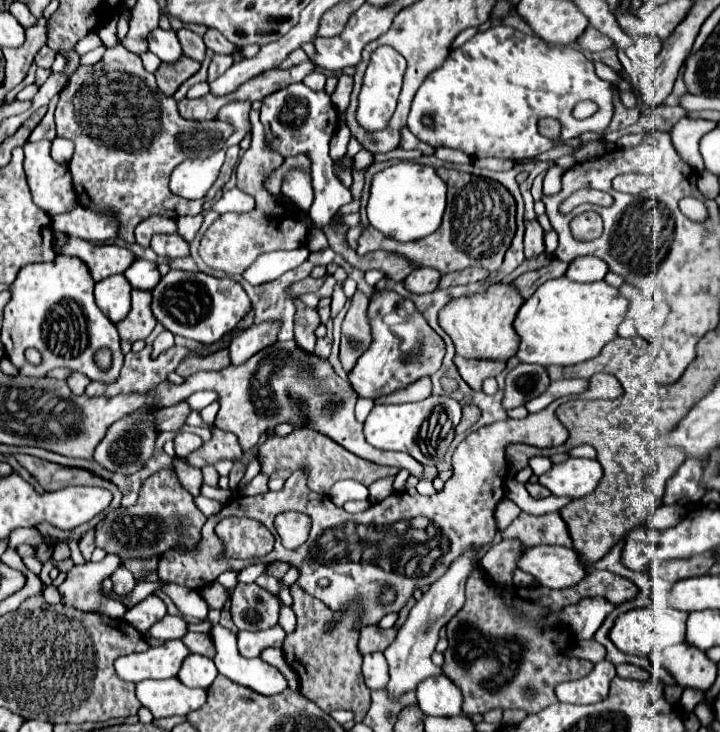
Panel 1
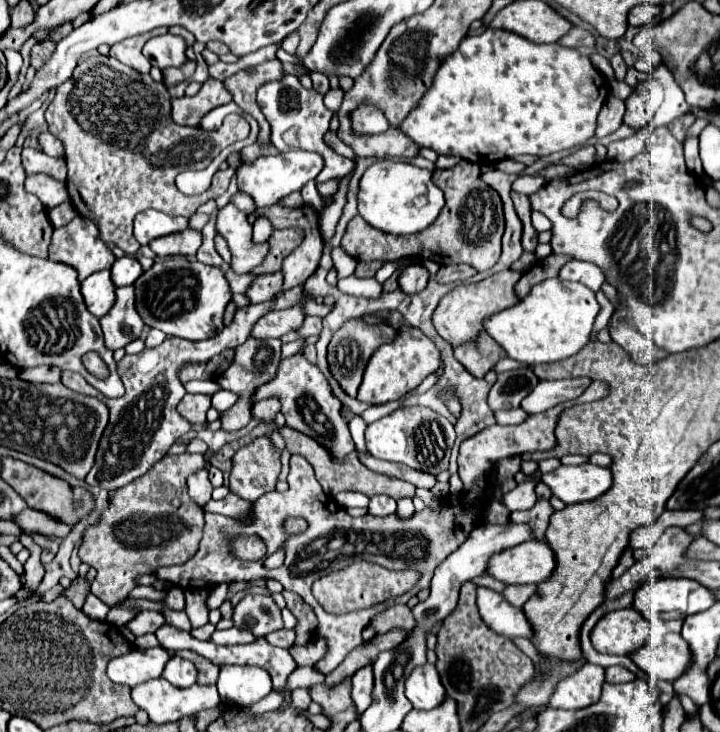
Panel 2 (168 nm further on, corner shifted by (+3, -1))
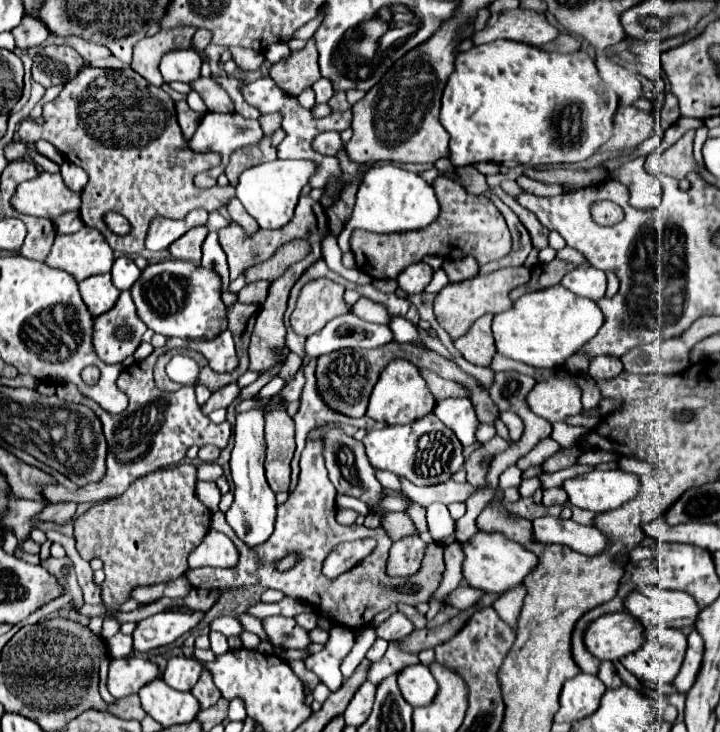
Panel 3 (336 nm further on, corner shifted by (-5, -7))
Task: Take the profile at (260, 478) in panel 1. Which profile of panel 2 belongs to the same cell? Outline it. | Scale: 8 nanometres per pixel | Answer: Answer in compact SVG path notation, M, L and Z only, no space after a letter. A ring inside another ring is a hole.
M256 438L252 444L240 448L234 454L234 468L230 474L230 490L246 500L256 500L266 492L272 492L280 474L280 454L276 454L270 446L268 438Z

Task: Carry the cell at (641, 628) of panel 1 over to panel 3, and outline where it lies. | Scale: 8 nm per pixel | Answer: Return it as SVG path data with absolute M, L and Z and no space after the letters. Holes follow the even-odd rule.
M628 612L604 614L584 630L584 646L598 660L620 660L644 642L644 628Z

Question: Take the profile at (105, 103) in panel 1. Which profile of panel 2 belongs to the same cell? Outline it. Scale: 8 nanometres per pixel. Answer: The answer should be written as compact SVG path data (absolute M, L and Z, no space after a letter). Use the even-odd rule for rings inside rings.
M90 56L80 62L64 84L56 88L56 96L46 110L46 122L50 134L54 134L64 144L64 156L68 164L68 194L72 206L78 214L90 218L100 232L100 240L106 244L116 244L126 254L136 254L140 248L132 236L134 216L142 210L154 208L170 216L190 218L204 202L226 192L228 182L218 182L218 188L210 188L200 196L184 196L178 192L174 178L176 174L190 168L206 168L226 146L244 140L250 132L248 122L238 116L226 116L220 130L202 130L200 126L180 126L170 116L170 94L162 82L154 82L148 74L142 74L116 58L110 56Z

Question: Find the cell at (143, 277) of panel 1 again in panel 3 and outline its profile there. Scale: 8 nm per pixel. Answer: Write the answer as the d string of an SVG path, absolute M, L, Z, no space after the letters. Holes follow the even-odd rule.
M120 256L114 260L110 274L112 274L112 282L118 290L128 290L138 280L140 270L130 256Z

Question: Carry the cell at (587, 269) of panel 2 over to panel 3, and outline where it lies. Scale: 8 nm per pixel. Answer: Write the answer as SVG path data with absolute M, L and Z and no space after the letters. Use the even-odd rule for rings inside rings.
M574 268L562 278L562 286L578 296L598 302L606 292L606 274L598 268Z

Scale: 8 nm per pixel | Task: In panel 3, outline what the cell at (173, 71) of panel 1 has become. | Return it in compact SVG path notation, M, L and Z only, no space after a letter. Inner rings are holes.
M201 77L191 82L190 86L200 94L209 111L229 113L234 110L233 102L226 91L210 77Z

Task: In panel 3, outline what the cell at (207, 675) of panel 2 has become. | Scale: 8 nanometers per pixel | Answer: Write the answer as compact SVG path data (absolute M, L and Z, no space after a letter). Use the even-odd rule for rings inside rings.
M204 670L204 672L202 672L200 680L196 682L196 686L194 686L190 692L192 692L192 696L200 702L200 710L204 710L204 708L212 706L214 702L218 702L218 700L222 698L222 696L220 696L220 690L214 686L212 676L210 676L210 672L208 672L208 670Z

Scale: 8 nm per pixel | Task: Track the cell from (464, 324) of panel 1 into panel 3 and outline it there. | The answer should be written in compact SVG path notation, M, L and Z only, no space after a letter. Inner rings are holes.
M518 266L518 268L500 268L490 274L478 274L466 282L448 282L434 298L436 320L450 334L450 338L456 340L470 328L470 324L474 324L486 312L498 314L508 310L512 306L508 292L520 284L526 284L528 280L530 280L530 270L526 270L524 266Z

